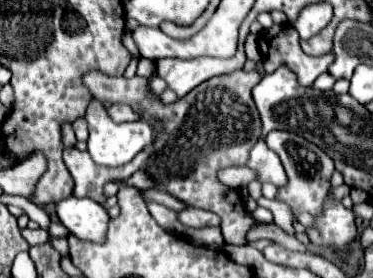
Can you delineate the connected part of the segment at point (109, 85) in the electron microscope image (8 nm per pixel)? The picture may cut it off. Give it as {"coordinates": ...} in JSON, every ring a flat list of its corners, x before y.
{"coordinates":[[239,69,197,85,191,93,171,105,161,103,161,99,149,89,145,77,135,75,133,79,125,79,91,71,85,75,83,83,101,103,125,103,153,127,155,139,145,171,159,185,159,189,189,207,217,213,221,217,225,243,243,245,245,233,253,227,255,219,245,211,239,189,223,185,217,179,217,173,225,167,245,165,249,149,261,139,261,119,251,97,251,89,259,83,259,79,259,71,247,73]]}

